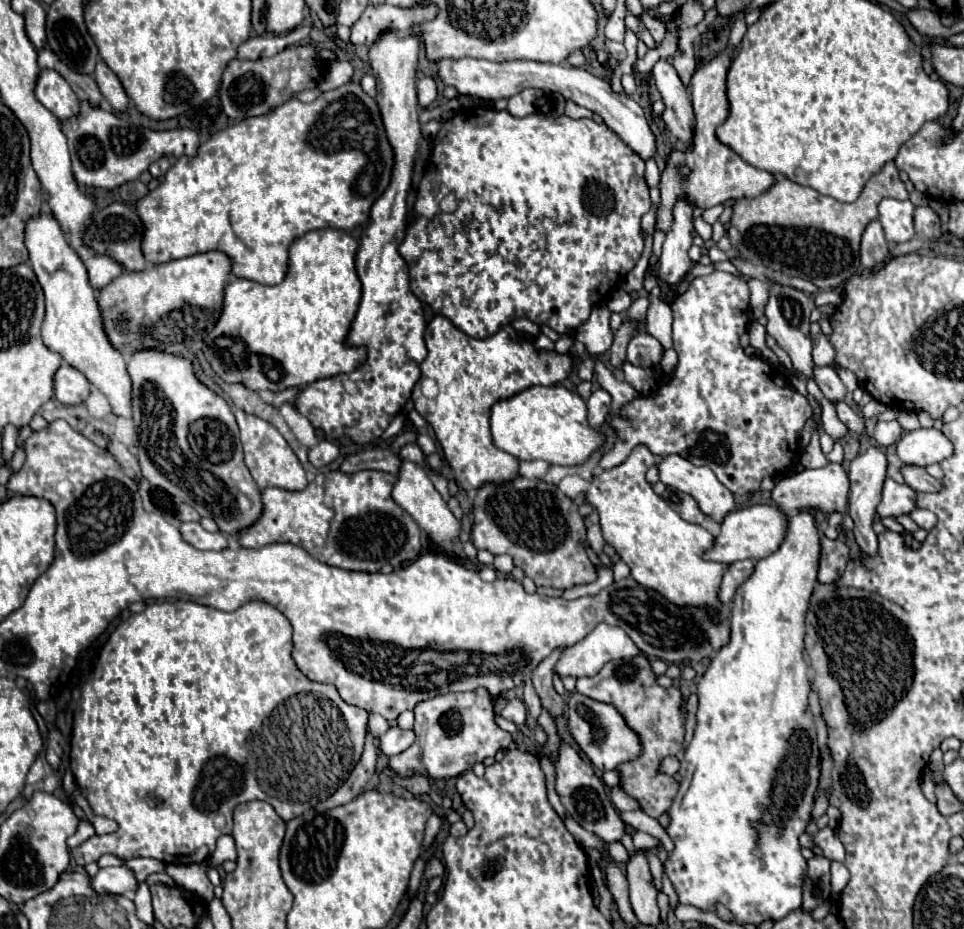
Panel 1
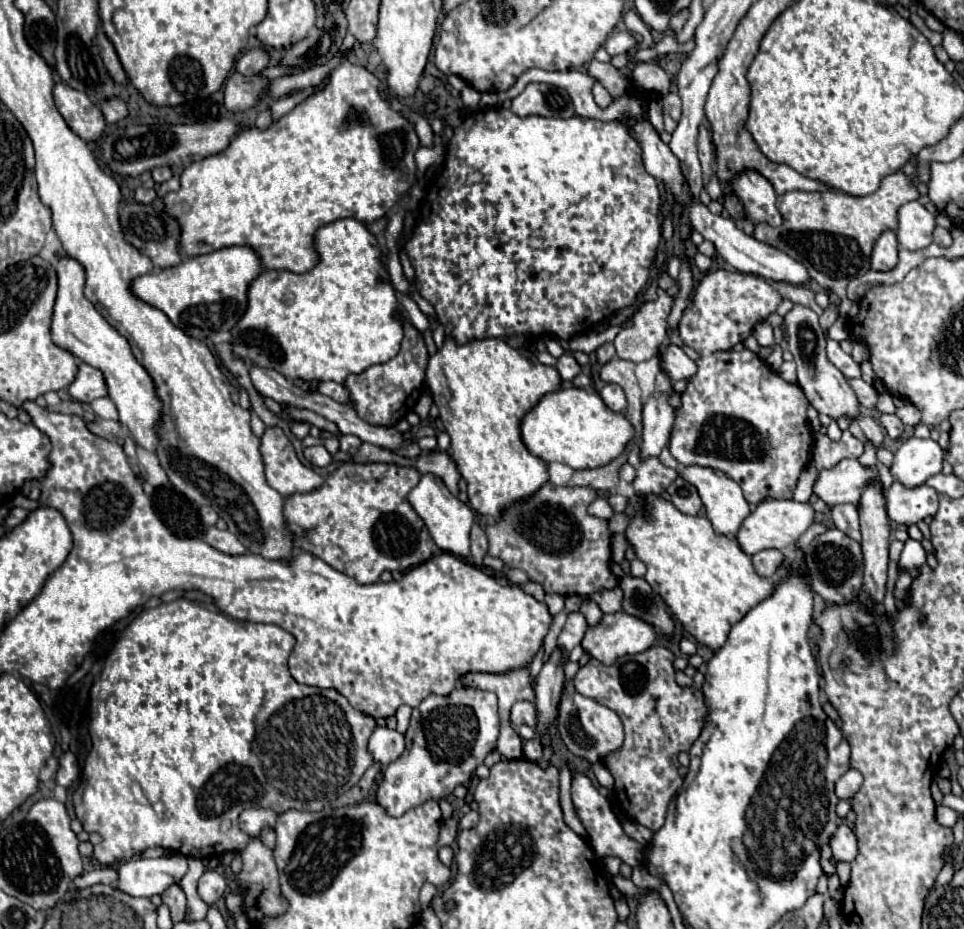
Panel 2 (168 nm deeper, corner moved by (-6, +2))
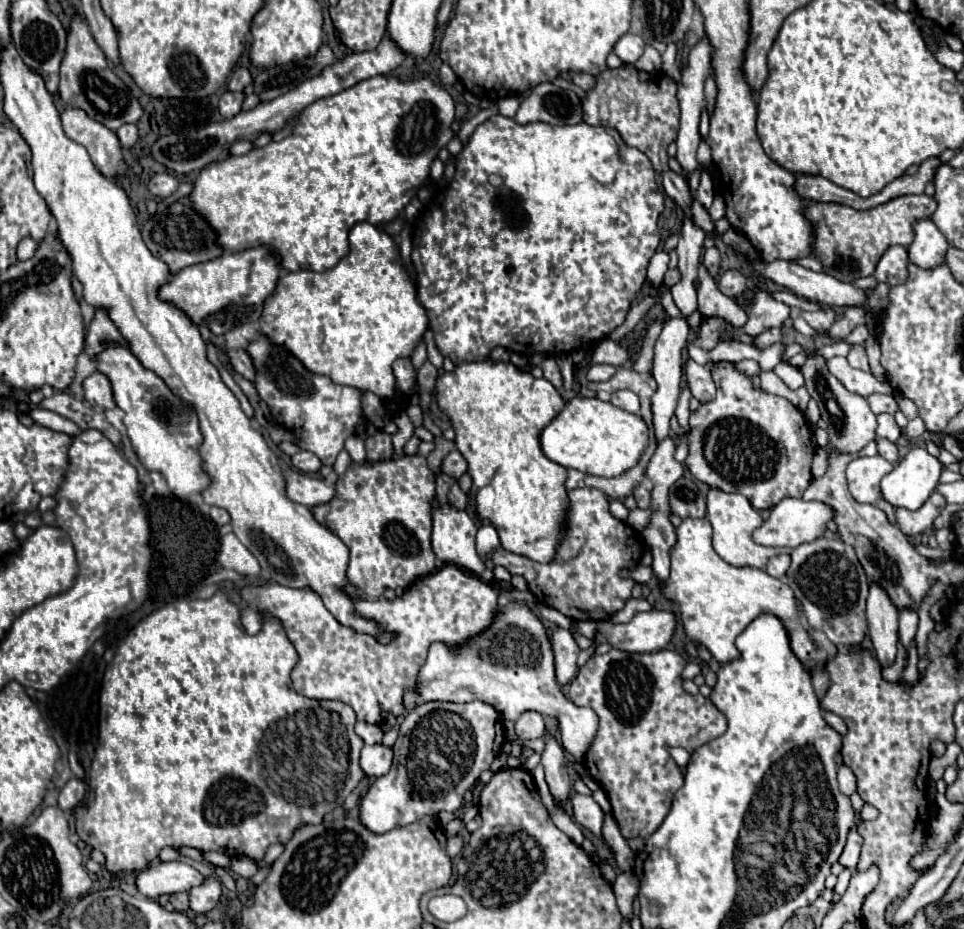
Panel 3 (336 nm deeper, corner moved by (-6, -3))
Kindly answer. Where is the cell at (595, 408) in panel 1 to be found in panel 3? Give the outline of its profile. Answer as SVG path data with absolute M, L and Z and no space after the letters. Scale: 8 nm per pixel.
M618 390L612 394L612 400L610 400L614 406L626 410L626 412L632 412L632 414L638 414L640 412L640 400L634 392L630 390Z

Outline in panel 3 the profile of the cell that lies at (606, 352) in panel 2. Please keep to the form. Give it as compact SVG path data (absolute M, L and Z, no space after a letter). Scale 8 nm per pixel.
M596 364L588 370L588 380L590 382L606 382L610 380L612 376L616 374L616 368L614 366L608 366L608 364Z

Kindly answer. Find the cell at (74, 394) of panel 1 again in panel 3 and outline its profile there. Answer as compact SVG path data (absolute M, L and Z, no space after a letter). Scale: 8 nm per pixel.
M94 372L92 376L88 376L84 382L82 382L82 388L84 388L84 396L86 396L86 402L90 402L92 408L104 408L104 410L110 410L110 408L116 408L116 402L112 398L112 388L110 388L110 380L102 374L102 372Z

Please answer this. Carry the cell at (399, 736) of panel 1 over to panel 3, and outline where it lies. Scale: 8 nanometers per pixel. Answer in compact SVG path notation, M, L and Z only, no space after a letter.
M382 744L364 746L360 754L360 766L368 778L378 778L386 774L392 766L392 748L386 748Z

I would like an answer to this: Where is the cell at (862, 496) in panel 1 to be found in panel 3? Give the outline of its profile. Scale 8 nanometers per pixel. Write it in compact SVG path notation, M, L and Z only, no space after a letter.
M870 584L866 616L874 656L880 666L886 668L898 654L898 610L878 584Z

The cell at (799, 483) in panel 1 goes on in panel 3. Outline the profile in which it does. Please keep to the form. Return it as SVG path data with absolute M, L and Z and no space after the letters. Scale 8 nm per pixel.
M882 456L874 458L854 458L848 468L846 468L846 478L848 478L848 488L850 494L858 502L874 504L880 498L880 480L892 470L894 466L884 460Z

